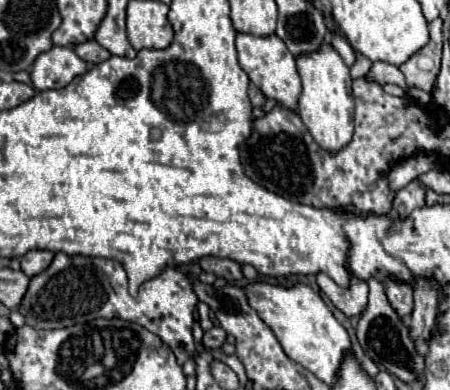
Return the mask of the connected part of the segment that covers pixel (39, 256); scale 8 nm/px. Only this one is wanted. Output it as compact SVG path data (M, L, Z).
M31 250L21 258L21 270L31 278L31 276L41 274L49 266L51 260L53 260L53 252L49 252L49 250Z

